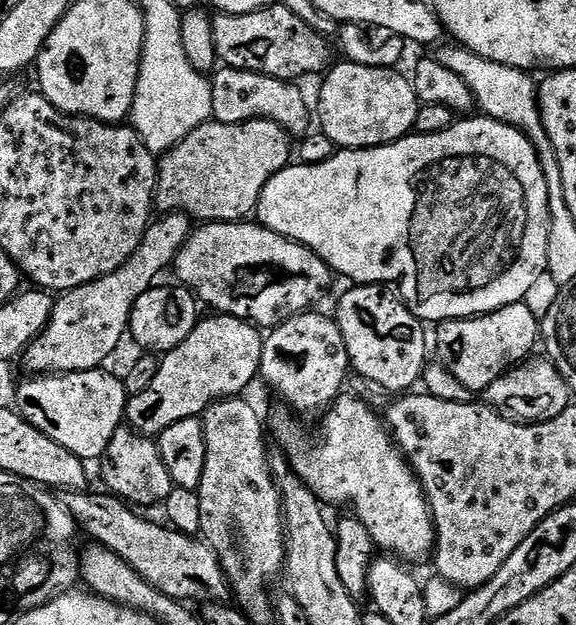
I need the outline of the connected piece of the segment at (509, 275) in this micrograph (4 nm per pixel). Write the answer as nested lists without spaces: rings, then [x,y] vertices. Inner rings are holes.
[[[472,115],[467,119],[457,120],[446,131],[438,131],[434,135],[422,135],[421,133],[413,132],[406,137],[399,137],[396,141],[391,141],[388,145],[375,145],[373,149],[340,149],[333,152],[330,159],[326,159],[322,163],[314,163],[313,165],[302,165],[299,163],[289,163],[285,169],[278,171],[278,175],[274,175],[274,179],[270,179],[266,183],[266,187],[262,187],[262,195],[258,199],[254,210],[254,217],[259,224],[264,228],[277,233],[286,238],[288,241],[296,241],[299,245],[304,245],[308,249],[313,249],[322,260],[324,260],[333,274],[344,277],[349,277],[352,283],[356,285],[378,285],[381,287],[392,287],[392,284],[397,281],[400,284],[398,288],[399,296],[407,305],[410,312],[415,317],[420,318],[421,322],[439,323],[442,321],[462,321],[465,317],[483,317],[486,313],[493,313],[507,305],[519,305],[523,302],[526,291],[530,291],[530,286],[536,282],[543,273],[548,272],[548,229],[552,225],[550,219],[550,207],[548,206],[548,192],[546,191],[546,179],[542,175],[542,167],[538,163],[538,155],[536,148],[530,143],[530,139],[526,139],[526,135],[522,135],[512,125],[507,125],[501,121],[495,121],[492,117],[483,115]]]

